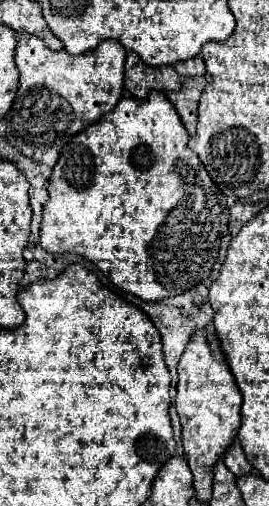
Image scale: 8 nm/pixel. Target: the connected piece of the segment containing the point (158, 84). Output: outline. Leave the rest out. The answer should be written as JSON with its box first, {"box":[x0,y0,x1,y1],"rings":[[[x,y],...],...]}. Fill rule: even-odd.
{"box":[125,52,181,98],"rings":[[[127,52],[125,60],[125,88],[135,98],[147,98],[149,92],[169,92],[169,90],[181,90],[179,74],[173,66],[161,66],[153,68],[141,62],[141,58],[135,52]]]}

